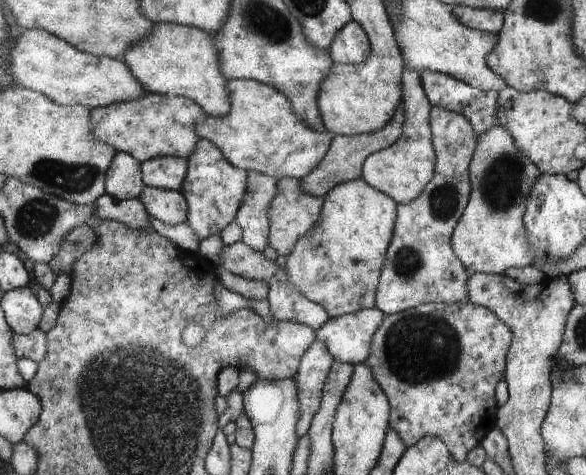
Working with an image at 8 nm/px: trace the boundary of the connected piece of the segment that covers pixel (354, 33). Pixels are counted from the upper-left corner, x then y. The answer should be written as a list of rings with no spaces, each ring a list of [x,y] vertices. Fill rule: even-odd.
[[[353,20],[336,36],[328,50],[337,64],[363,64],[371,55],[371,41],[361,25]]]

